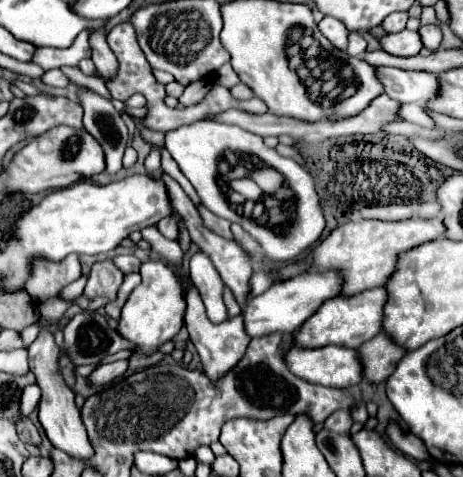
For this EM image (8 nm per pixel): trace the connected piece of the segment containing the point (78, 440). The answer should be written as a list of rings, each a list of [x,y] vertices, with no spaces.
[[[42,329],[38,333],[38,337],[34,339],[34,343],[28,347],[28,355],[30,355],[30,369],[34,371],[38,385],[42,389],[42,399],[40,399],[40,411],[38,411],[38,419],[40,425],[44,427],[46,437],[50,439],[50,443],[68,453],[74,459],[90,459],[94,455],[92,451],[92,443],[88,439],[88,433],[84,431],[84,423],[80,419],[80,411],[74,403],[74,393],[72,389],[66,387],[64,379],[58,375],[58,357],[60,357],[60,349],[54,341],[54,335],[48,329]]]

